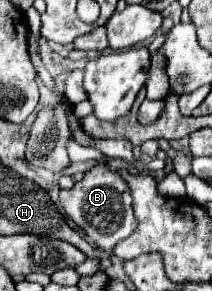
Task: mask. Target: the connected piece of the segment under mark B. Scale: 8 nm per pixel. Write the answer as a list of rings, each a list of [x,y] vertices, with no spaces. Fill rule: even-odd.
[[[98,163],[90,169],[84,179],[76,181],[72,189],[60,189],[60,203],[66,215],[86,233],[90,243],[112,255],[118,241],[130,237],[138,225],[132,209],[132,195],[124,177],[112,171],[106,163]]]

